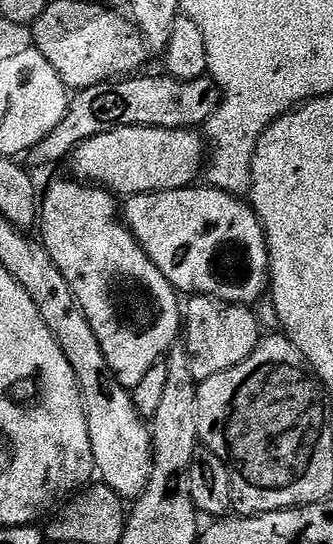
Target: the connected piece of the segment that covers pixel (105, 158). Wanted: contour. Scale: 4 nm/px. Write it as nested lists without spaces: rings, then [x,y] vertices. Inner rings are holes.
[[[128,126],[127,128],[115,128],[111,132],[103,132],[91,140],[82,142],[73,151],[71,163],[73,162],[73,170],[78,174],[74,175],[78,179],[89,184],[100,184],[114,195],[128,196],[131,194],[155,194],[159,190],[183,190],[187,186],[194,185],[196,178],[193,177],[196,174],[198,177],[202,173],[203,159],[206,154],[206,143],[196,129],[168,130],[150,126]]]

